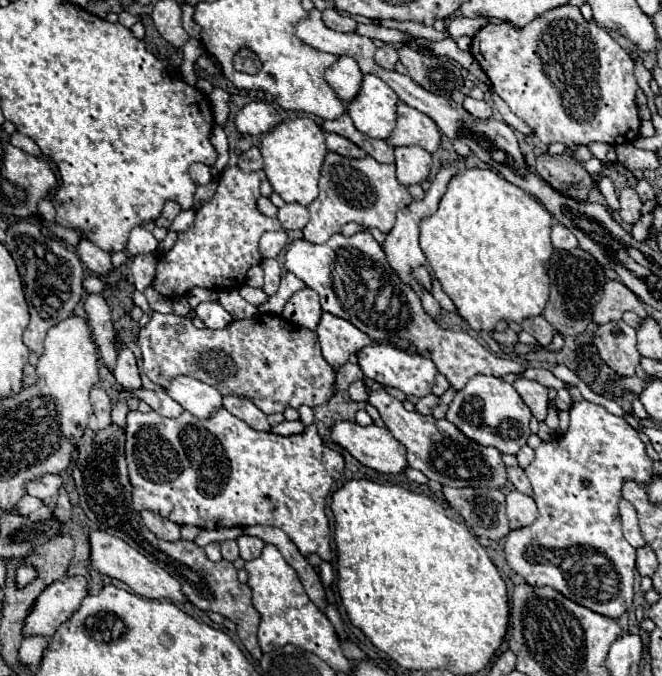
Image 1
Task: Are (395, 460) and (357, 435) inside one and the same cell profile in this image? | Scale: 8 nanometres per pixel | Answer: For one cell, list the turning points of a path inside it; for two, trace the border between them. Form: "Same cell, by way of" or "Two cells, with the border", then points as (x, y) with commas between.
Same cell, by way of (372, 444)

